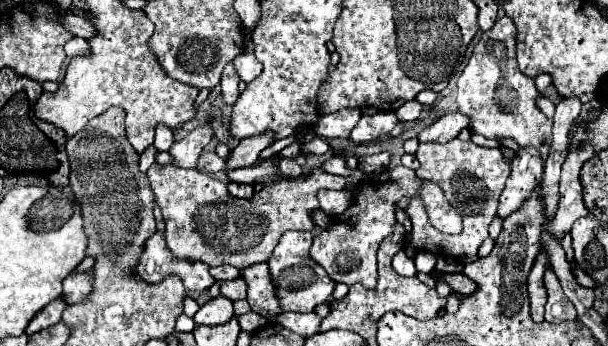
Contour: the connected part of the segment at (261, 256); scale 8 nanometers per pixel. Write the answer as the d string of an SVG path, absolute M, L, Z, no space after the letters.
M154 163L148 169L148 179L166 221L166 237L172 253L204 261L210 267L232 265L238 269L268 261L284 231L312 231L316 223L310 215L320 209L316 193L322 187L334 187L338 191L346 189L344 177L330 175L322 167L314 167L300 181L290 177L278 179L254 193L252 199L232 197L224 181L218 181L198 169Z

